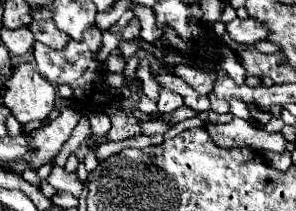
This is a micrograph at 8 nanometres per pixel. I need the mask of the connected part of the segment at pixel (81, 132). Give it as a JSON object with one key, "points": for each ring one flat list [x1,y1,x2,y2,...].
{"points":[[87,116,81,117,77,126,74,128,70,138,63,145,62,150,56,156,55,162,59,166,64,166,71,153,75,153,78,147,87,140,92,134,91,126]]}

